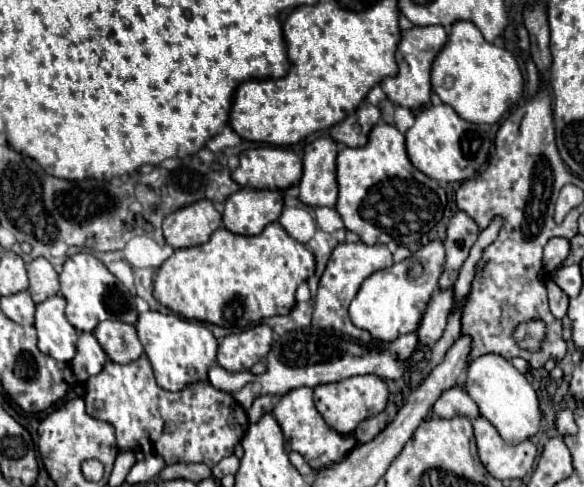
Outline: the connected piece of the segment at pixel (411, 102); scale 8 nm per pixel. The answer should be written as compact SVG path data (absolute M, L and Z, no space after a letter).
M413 26L411 30L403 32L403 38L397 46L397 66L399 66L399 74L395 78L385 78L381 82L383 92L387 94L387 98L403 108L409 110L417 110L425 104L429 104L429 96L431 96L431 64L435 60L435 56L439 54L439 50L445 46L447 42L447 32L443 26Z

